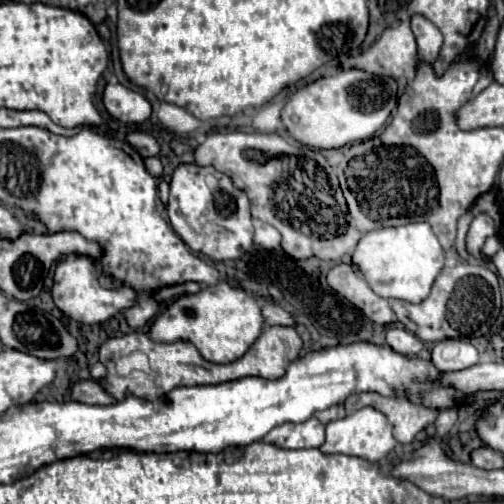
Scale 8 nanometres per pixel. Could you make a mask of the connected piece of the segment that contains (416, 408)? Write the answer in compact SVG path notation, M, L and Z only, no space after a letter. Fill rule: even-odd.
M361 392L345 400L347 414L353 414L365 406L377 408L387 416L387 420L393 424L393 436L401 444L411 444L415 436L427 426L431 426L439 416L437 408L415 404L407 396L395 398L395 396L381 396L377 392Z

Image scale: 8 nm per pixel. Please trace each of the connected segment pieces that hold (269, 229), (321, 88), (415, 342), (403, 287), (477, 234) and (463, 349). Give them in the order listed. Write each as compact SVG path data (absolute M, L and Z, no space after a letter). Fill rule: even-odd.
M253 220L253 226L255 226L255 238L253 238L253 242L255 242L257 246L261 246L261 248L265 248L265 250L279 248L279 244L281 244L281 234L279 234L273 226L269 226L269 224L261 222L261 220Z
M347 70L329 78L319 78L289 96L281 110L281 120L293 140L315 150L341 148L351 142L371 138L397 106L397 82L363 70Z
M389 328L387 330L387 344L405 356L417 356L423 350L423 342L413 336L411 332L407 332L405 328Z
M417 222L367 232L355 248L353 264L359 266L373 292L379 296L419 304L429 296L433 282L445 266L445 250L441 248L429 224Z
M479 212L473 218L469 234L467 234L467 250L469 250L469 254L473 254L473 258L481 260L481 246L483 246L485 238L489 238L489 236L495 236L495 220L489 214Z
M461 338L455 340L441 340L435 342L431 348L431 362L435 364L437 370L465 370L473 364L479 362L477 348Z

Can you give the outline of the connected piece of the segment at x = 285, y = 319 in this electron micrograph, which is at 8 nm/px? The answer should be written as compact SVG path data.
M263 304L261 314L265 320L265 326L273 326L273 324L295 326L295 320L291 318L291 314L287 310L283 310L279 304Z

